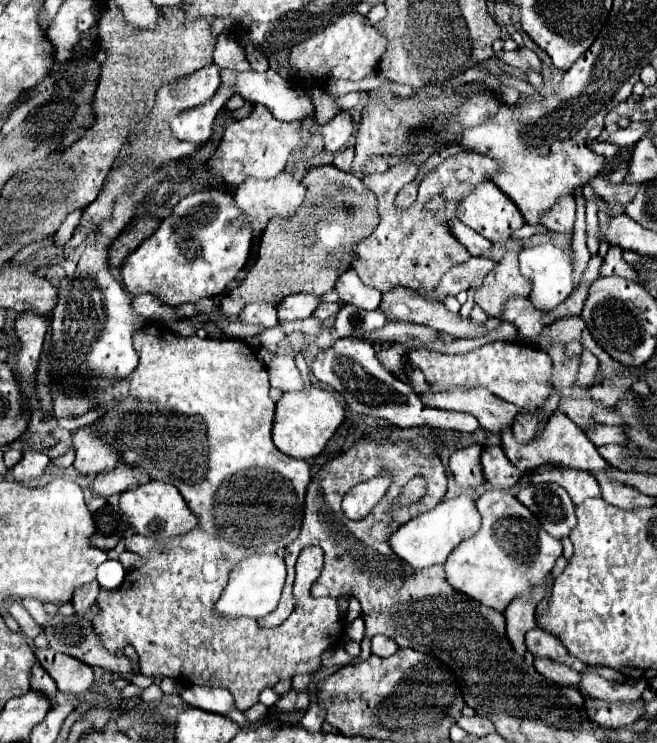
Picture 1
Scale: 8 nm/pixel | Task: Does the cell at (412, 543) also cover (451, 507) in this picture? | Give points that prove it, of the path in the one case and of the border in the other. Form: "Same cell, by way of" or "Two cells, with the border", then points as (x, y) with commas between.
Same cell, by way of (428, 530)

